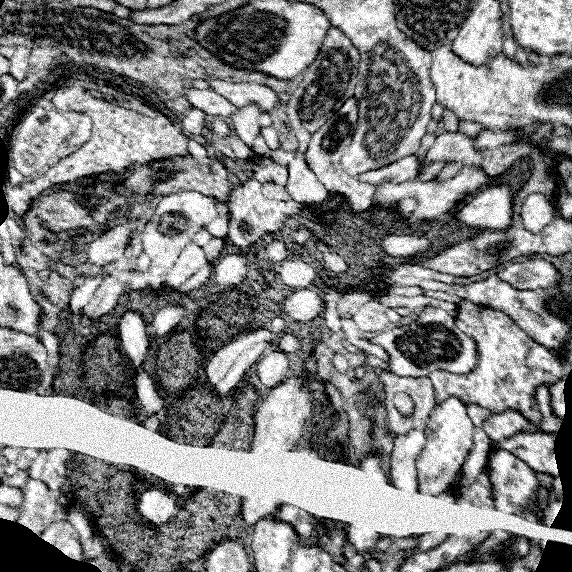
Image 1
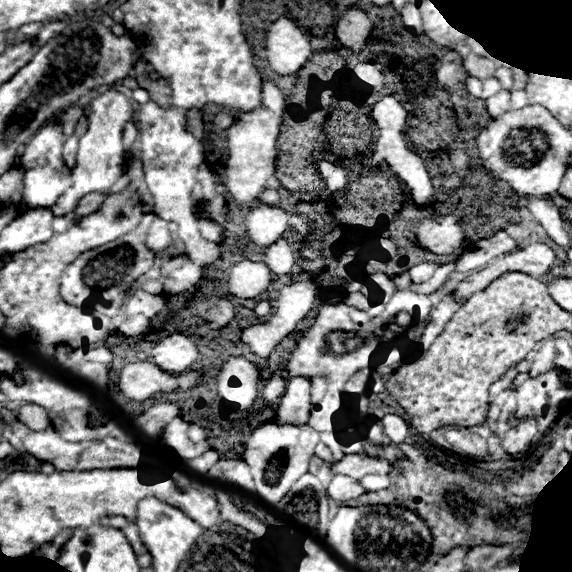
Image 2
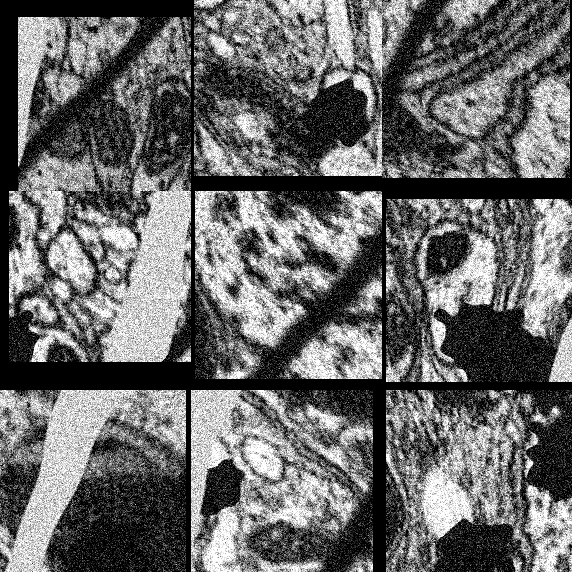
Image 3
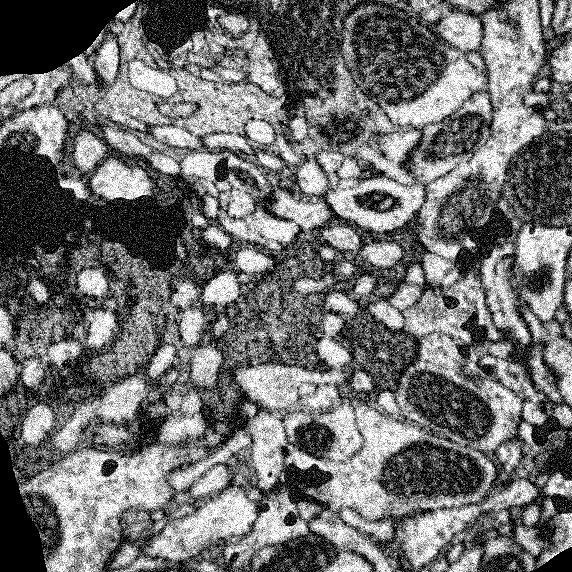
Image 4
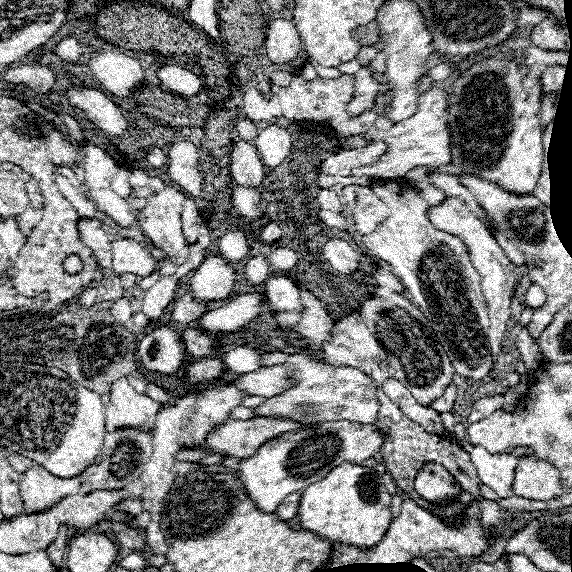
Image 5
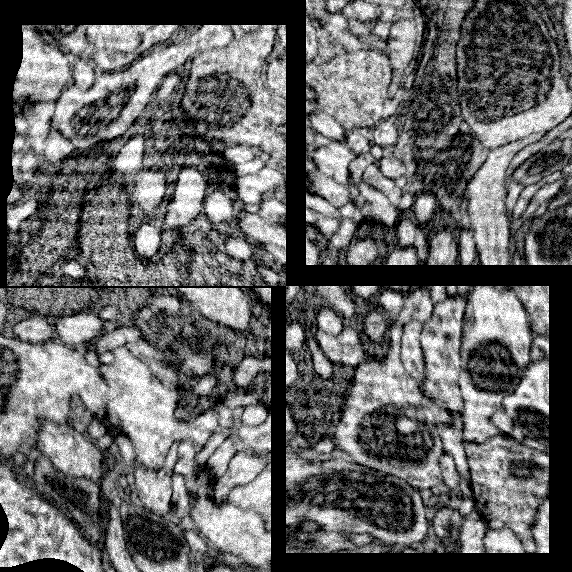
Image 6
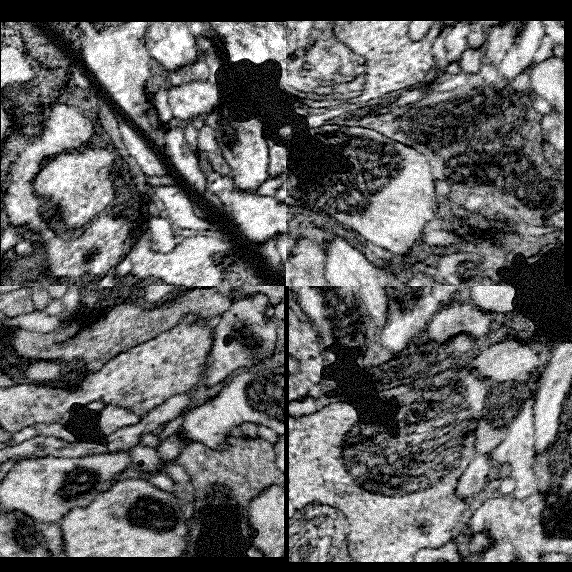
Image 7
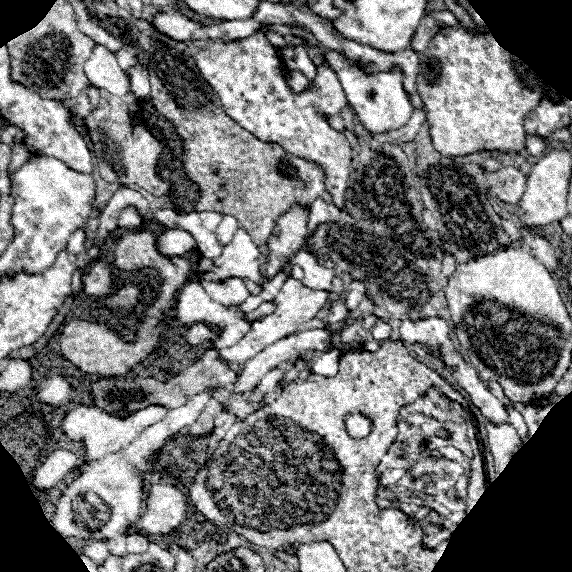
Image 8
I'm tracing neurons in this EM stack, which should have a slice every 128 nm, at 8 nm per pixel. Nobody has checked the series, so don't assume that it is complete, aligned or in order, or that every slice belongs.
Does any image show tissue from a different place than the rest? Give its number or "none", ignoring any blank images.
3

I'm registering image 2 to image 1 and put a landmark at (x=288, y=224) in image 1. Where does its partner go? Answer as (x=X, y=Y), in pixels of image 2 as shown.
(x=282, y=374)

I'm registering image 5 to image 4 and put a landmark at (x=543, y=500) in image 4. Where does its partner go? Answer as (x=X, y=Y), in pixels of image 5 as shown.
(x=505, y=404)

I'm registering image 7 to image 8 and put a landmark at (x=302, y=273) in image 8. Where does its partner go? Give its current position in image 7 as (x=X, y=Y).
(x=538, y=38)

